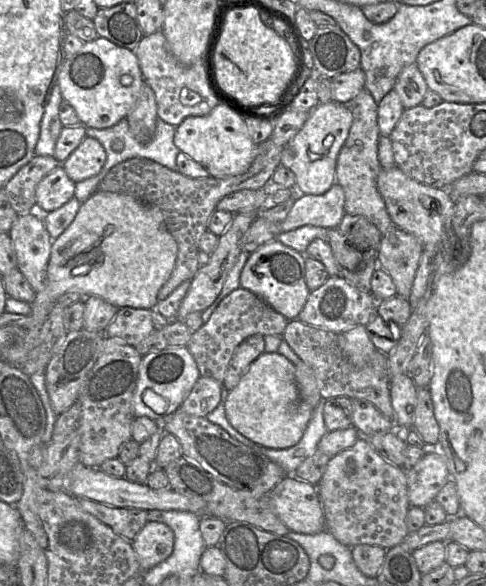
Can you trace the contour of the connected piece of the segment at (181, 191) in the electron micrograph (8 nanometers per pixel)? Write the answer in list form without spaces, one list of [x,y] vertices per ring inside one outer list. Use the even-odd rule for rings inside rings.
[[[270,138],[258,145],[258,155],[243,174],[228,178],[190,178],[178,171],[147,158],[125,160],[110,169],[99,183],[97,190],[131,195],[138,200],[158,207],[164,217],[166,228],[177,243],[178,253],[168,280],[157,294],[158,301],[166,299],[182,282],[191,280],[198,269],[199,240],[208,229],[208,221],[218,202],[225,196],[243,189],[257,190],[271,187],[271,178],[281,165],[284,147],[275,145]]]

